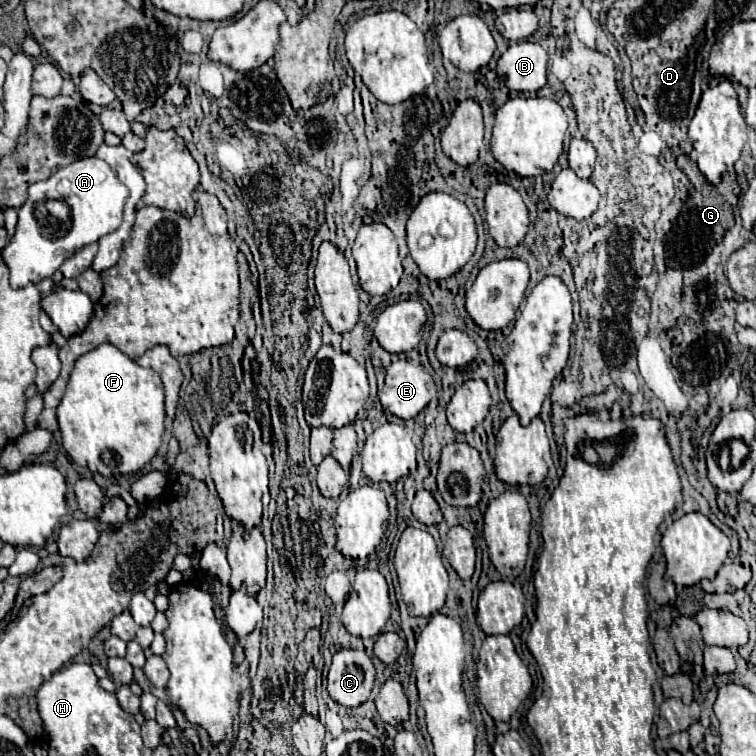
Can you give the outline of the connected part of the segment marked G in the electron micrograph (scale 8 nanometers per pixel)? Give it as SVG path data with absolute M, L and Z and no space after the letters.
M688 156L678 158L678 168L688 176L691 188L684 206L684 212L676 220L670 236L664 240L666 266L668 268L692 268L696 262L702 262L708 252L724 238L724 232L735 224L734 209L741 193L735 174L725 173L718 185L713 185L702 176L696 162Z

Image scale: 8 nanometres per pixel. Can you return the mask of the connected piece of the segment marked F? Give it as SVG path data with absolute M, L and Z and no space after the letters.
M102 344L86 354L82 354L74 370L70 374L66 394L58 404L58 424L62 432L62 446L68 456L78 464L86 466L92 472L102 472L108 468L116 474L132 474L138 472L146 462L154 458L162 444L164 434L164 386L160 376L150 370L138 366L126 354L122 354L112 344Z

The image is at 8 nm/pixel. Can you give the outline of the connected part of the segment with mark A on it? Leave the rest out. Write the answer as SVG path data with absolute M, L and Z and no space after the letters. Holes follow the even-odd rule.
M96 156L80 158L58 172L54 172L48 180L36 182L28 188L28 200L18 210L18 224L14 238L4 246L2 258L4 264L10 270L10 286L22 288L28 286L28 282L38 284L44 278L52 278L52 274L62 266L62 262L70 256L74 256L80 248L100 240L104 234L114 232L122 222L122 210L126 204L126 198L130 196L130 190L118 182L118 176L106 162L102 162ZM54 196L64 196L64 202L70 208L70 222L58 222L48 220L48 224L54 228L48 232L44 224L36 218L36 204L42 200L54 199Z

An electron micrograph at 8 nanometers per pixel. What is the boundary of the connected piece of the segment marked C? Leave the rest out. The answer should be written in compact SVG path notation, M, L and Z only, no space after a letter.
M340 650L328 672L328 694L342 706L360 706L374 684L374 664L364 650Z

